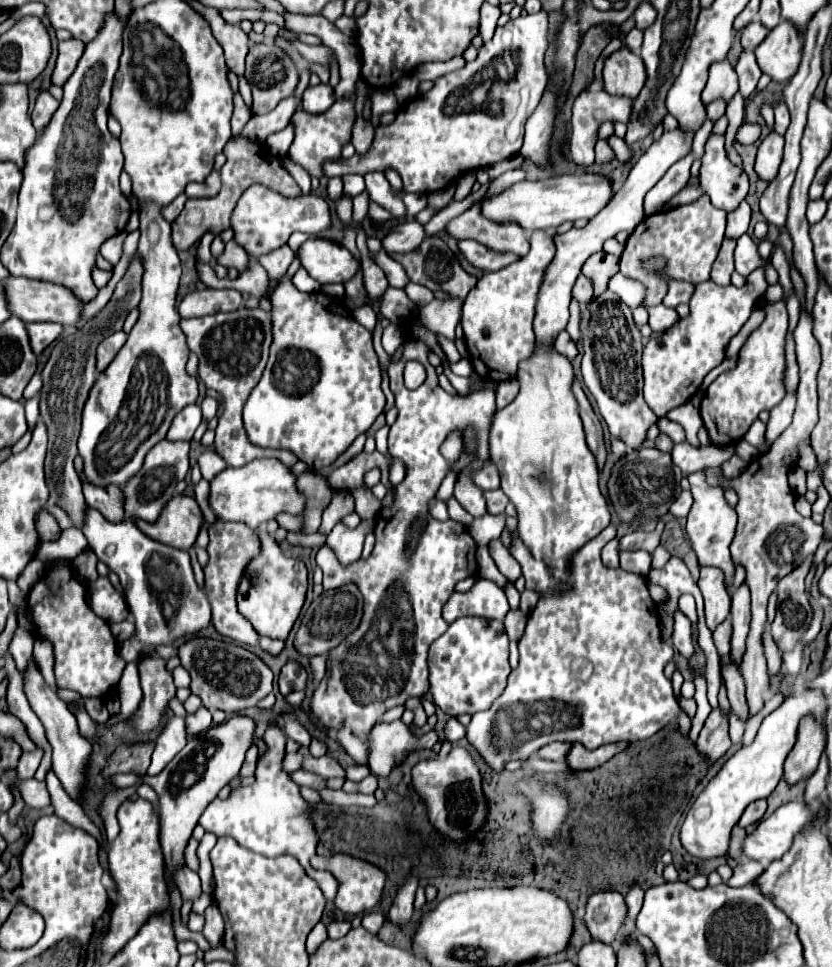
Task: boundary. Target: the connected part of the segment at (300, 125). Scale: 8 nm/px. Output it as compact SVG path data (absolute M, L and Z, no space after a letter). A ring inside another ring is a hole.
M355 94L349 102L337 102L333 104L327 112L323 114L309 114L305 110L297 110L291 121L295 127L295 140L289 148L289 156L301 164L311 176L321 178L321 162L323 160L333 160L341 156L341 146L351 140L351 128L355 124Z

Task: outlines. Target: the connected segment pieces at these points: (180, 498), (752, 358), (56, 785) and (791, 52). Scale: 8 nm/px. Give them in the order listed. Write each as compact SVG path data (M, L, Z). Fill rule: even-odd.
M175 494L161 510L155 522L135 518L137 528L149 538L173 548L189 550L195 544L201 526L201 510L193 496Z
M761 300L761 308L765 310L765 320L759 328L755 328L747 342L743 344L737 364L723 372L707 390L701 402L701 418L709 432L709 440L713 446L729 446L745 438L749 426L757 420L761 410L775 408L787 394L785 390L785 336L787 336L787 308L785 302L767 302Z
M53 772L47 774L47 780L45 780L45 782L47 782L47 790L49 790L49 794L51 794L51 800L53 800L55 814L57 814L59 818L67 820L69 824L75 824L75 826L79 826L81 830L89 832L89 834L99 842L99 862L101 862L103 870L109 874L109 866L107 866L107 848L105 848L101 830L91 822L91 818L83 812L83 808L67 796L67 792L63 790L59 778L57 778Z
M783 20L757 46L755 54L759 68L775 82L787 82L789 78L793 78L801 64L803 42L805 34L797 26L793 26L793 22Z

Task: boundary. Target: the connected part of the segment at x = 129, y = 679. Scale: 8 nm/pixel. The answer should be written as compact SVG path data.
M133 664L125 666L123 678L117 685L119 699L121 702L121 711L119 714L112 716L104 727L109 729L118 722L127 719L138 708L143 698L143 692L140 685L139 670Z

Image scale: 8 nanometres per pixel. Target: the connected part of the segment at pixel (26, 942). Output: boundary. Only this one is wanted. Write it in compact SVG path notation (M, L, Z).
M15 906L1 928L1 947L27 948L33 946L43 934L43 918L27 906Z

